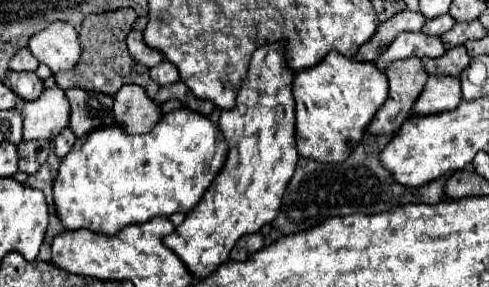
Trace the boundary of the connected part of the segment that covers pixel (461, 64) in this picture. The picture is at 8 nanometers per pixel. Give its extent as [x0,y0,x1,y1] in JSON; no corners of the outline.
[423,47,469,77]

